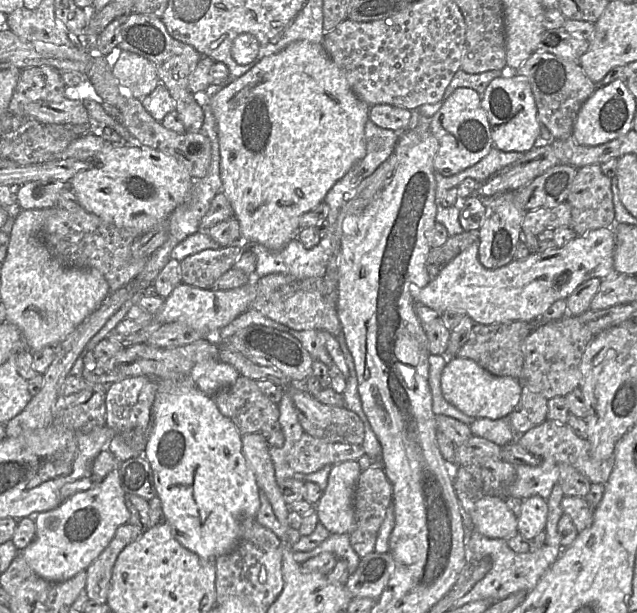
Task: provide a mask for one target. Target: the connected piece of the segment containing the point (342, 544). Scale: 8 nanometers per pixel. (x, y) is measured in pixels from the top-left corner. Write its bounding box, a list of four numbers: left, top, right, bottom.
[294,534,360,574]

